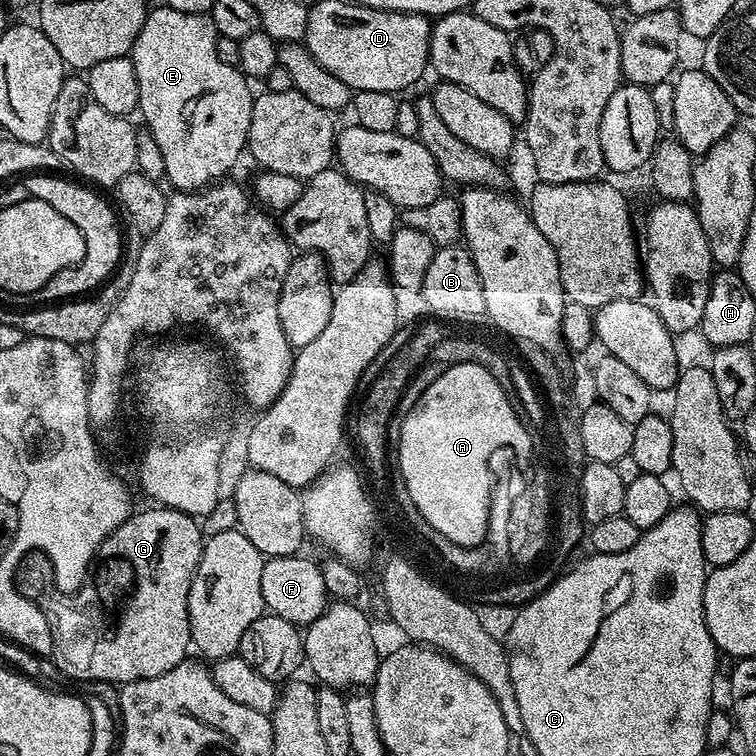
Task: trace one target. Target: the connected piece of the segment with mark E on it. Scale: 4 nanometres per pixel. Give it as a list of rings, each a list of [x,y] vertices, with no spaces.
[[[163,6],[153,7],[148,13],[148,17],[144,20],[142,30],[138,34],[138,38],[132,43],[131,57],[134,62],[134,70],[138,74],[138,94],[140,95],[139,115],[144,115],[143,127],[154,138],[154,142],[158,142],[158,150],[162,150],[162,162],[164,163],[164,174],[167,183],[172,183],[173,189],[182,192],[194,192],[202,188],[207,188],[219,181],[236,163],[243,157],[246,152],[248,143],[248,131],[250,130],[250,114],[252,113],[252,102],[254,92],[251,92],[250,81],[239,67],[234,64],[222,62],[222,58],[218,58],[218,50],[216,49],[216,37],[218,33],[212,24],[211,15],[205,14],[181,14],[178,10],[170,10]]]

